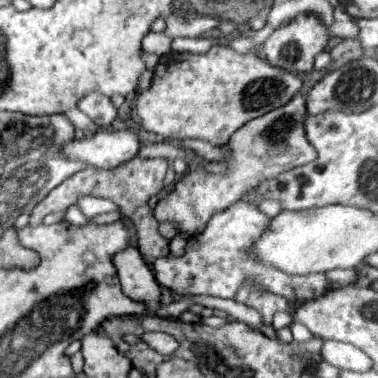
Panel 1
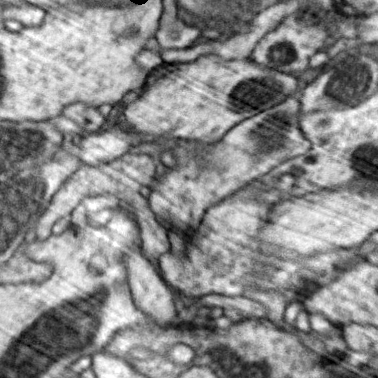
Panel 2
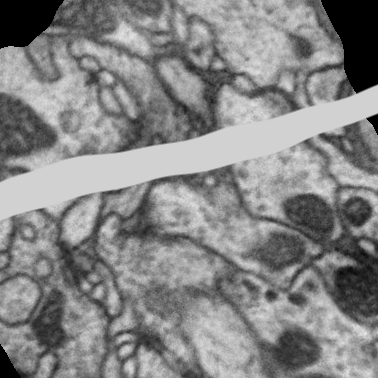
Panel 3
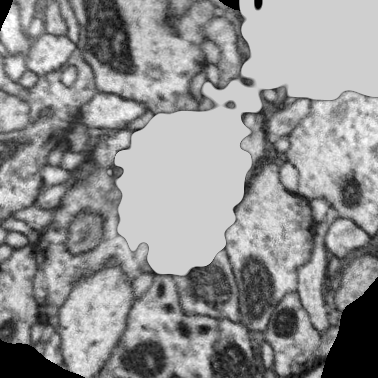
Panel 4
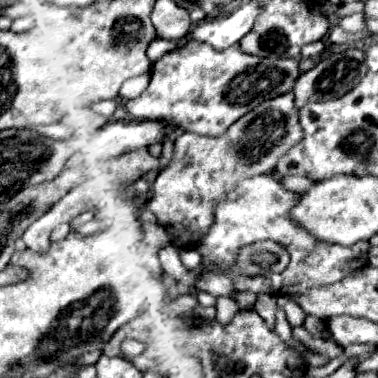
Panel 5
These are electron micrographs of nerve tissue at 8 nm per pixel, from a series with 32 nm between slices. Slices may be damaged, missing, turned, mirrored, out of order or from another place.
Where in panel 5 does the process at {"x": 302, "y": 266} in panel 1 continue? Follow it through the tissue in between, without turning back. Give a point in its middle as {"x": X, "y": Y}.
{"x": 348, "y": 209}

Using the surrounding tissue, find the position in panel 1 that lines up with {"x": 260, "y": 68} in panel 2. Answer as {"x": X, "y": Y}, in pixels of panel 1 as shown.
{"x": 269, "y": 66}

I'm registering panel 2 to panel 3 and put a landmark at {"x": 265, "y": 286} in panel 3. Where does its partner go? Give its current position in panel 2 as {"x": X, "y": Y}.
{"x": 296, "y": 160}

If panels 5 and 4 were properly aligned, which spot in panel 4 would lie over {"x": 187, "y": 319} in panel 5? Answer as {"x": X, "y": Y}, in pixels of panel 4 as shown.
{"x": 59, "y": 136}

